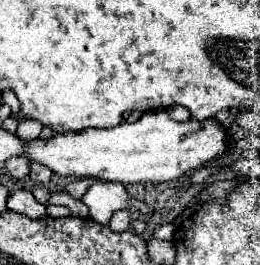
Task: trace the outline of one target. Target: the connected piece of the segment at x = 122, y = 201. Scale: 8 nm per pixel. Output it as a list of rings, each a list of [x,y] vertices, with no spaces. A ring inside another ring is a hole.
[[[95,182],[83,194],[81,202],[89,208],[89,216],[99,224],[107,224],[113,212],[125,208],[137,208],[145,216],[153,215],[147,204],[131,198],[127,188],[119,182]]]

